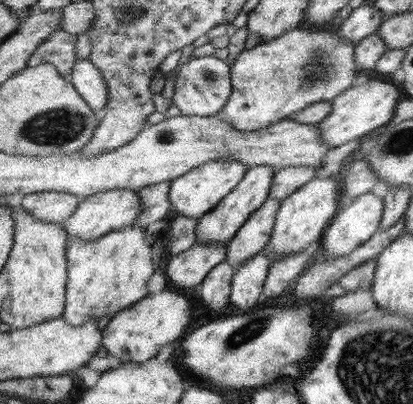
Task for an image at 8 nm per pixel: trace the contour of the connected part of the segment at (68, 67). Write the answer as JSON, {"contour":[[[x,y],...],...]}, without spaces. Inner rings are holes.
{"contour":[[[58,29],[32,51],[26,67],[32,68],[41,63],[51,64],[65,81],[70,81],[72,67],[77,59],[75,51],[76,35]]]}

